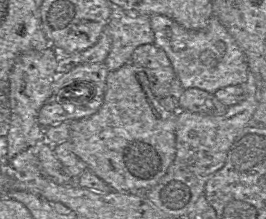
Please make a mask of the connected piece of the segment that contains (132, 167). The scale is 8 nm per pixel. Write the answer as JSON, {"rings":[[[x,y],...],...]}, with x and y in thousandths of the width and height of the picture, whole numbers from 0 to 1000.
{"rings":[[[496,283],[406,333],[395,434],[372,502],[335,534],[259,557],[259,580],[274,699],[331,753],[331,776],[440,877],[545,895],[545,877],[620,799],[658,717],[662,511],[613,493],[602,457],[571,425],[541,320]]]}

